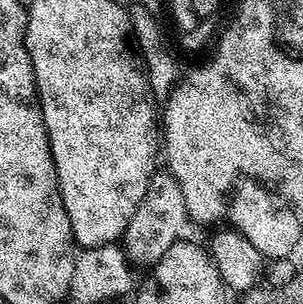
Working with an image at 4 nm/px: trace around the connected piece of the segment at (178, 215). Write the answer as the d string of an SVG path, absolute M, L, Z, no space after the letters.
M160 170L151 178L150 187L146 190L142 203L138 204L138 209L124 230L120 239L120 247L125 260L131 265L146 264L155 265L166 249L178 239L187 237L189 234L190 219L185 212L185 200L182 198L182 190L172 174Z

